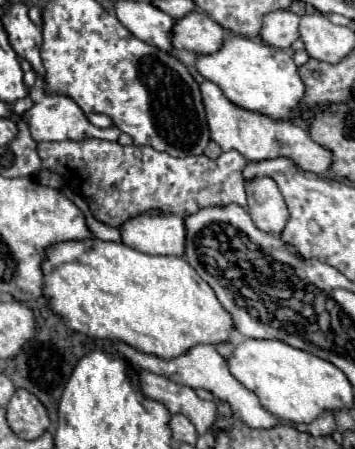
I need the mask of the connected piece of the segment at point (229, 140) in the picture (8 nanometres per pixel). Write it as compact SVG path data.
M205 80L201 84L201 96L203 96L203 106L205 106L211 140L217 142L223 150L237 150L249 162L261 162L261 160L285 156L285 158L291 158L301 170L307 170L307 172L325 174L329 170L333 154L329 150L325 150L323 146L315 144L313 138L309 136L309 132L303 130L301 126L293 124L291 120L289 122L271 120L263 114L243 110L243 108L235 106L233 102L229 102L223 96L223 92L219 90L219 86L209 80Z

